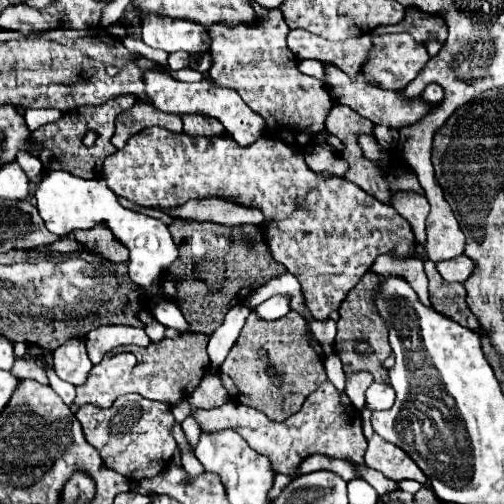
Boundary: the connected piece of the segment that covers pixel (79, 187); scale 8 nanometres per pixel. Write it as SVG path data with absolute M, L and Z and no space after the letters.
M53 172L45 174L41 184L35 190L37 208L39 214L47 226L47 230L59 238L69 236L73 230L91 230L99 224L105 224L113 236L129 250L129 278L145 290L145 294L151 292L153 284L159 280L161 272L177 260L177 246L171 240L171 234L167 230L167 224L147 216L137 210L123 208L117 200L117 194L107 186L103 178L95 180L83 180L67 172Z

